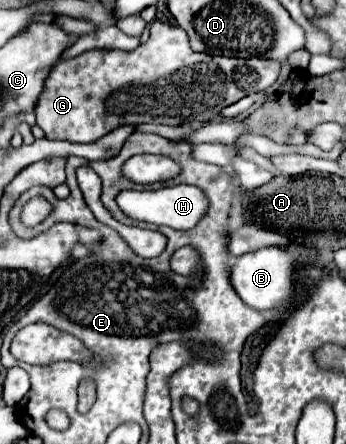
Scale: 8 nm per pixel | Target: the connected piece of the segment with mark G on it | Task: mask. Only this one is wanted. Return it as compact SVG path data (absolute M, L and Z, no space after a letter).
M155 21L151 25L151 37L147 43L133 51L105 51L93 49L73 59L61 61L49 73L39 103L35 107L37 125L45 131L47 139L65 139L71 143L91 143L121 125L135 123L161 123L183 125L193 121L211 121L227 105L233 105L245 95L255 95L275 85L279 77L279 61L273 59L235 59L235 57L211 57L207 53L191 51L187 33L181 27Z

